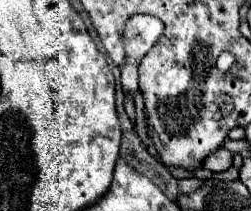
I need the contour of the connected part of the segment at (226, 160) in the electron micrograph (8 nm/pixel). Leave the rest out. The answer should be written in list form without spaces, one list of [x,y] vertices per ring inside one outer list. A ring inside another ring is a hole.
[[[218,149],[210,155],[210,159],[206,157],[204,161],[204,169],[210,169],[210,171],[226,171],[228,167],[232,167],[232,159],[234,159],[234,153],[226,151],[226,149]]]

